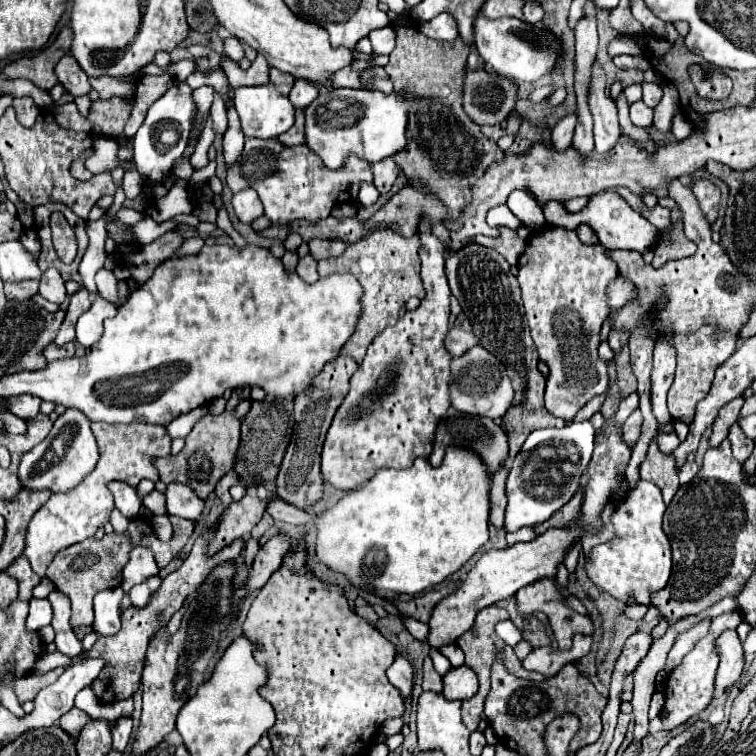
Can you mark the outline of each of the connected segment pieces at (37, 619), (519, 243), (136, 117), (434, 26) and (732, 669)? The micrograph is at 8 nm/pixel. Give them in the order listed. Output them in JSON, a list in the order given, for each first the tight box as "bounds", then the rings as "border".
[{"bounds":[26,598,52,630],"border":[[[32,598],[30,600],[30,614],[26,620],[28,630],[40,630],[52,622],[52,606],[48,600]]]},{"bounds":[476,228,526,266],"border":[[[500,228],[500,238],[486,238],[486,236],[478,236],[476,242],[478,244],[484,244],[484,246],[490,246],[494,250],[498,250],[510,266],[516,266],[520,256],[522,256],[522,250],[526,246],[526,242],[510,228]]]},{"bounds":[124,74,175,138],"border":[[[170,74],[162,76],[142,76],[136,86],[136,96],[134,96],[134,110],[130,114],[130,122],[126,122],[124,134],[132,138],[136,130],[140,128],[142,120],[146,118],[146,110],[162,96],[166,94],[169,86],[175,83],[175,79]]]},{"bounds":[420,14,458,40],"border":[[[438,14],[436,18],[420,24],[420,30],[434,40],[454,40],[458,38],[458,24],[450,14]]]},{"bounds":[716,630,744,692],"border":[[[726,630],[716,638],[716,652],[720,656],[720,666],[716,674],[716,690],[724,692],[740,678],[744,668],[742,642],[736,630]]]}]

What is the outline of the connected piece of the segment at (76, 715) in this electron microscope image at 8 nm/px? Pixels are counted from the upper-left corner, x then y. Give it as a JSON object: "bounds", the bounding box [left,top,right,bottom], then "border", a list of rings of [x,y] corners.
{"bounds":[60,708,92,740],"border":[[[72,708],[68,714],[66,714],[66,718],[60,718],[60,726],[62,726],[62,730],[66,732],[66,734],[70,734],[72,736],[72,740],[78,740],[78,734],[80,734],[80,730],[90,722],[92,718],[86,714],[86,712],[82,712],[82,710],[78,710],[78,708]]]}

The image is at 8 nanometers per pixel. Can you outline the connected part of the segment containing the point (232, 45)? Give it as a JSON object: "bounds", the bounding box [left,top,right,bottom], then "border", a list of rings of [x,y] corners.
{"bounds":[224,36,245,62],"border":[[[234,36],[224,40],[224,52],[236,62],[245,56],[242,43]]]}

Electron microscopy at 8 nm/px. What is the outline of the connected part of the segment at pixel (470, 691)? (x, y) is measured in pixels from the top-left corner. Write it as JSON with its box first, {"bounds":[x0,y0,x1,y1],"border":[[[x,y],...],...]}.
{"bounds":[444,666,478,700],"border":[[[468,666],[450,668],[444,674],[444,696],[448,700],[468,700],[478,690],[478,678]]]}

